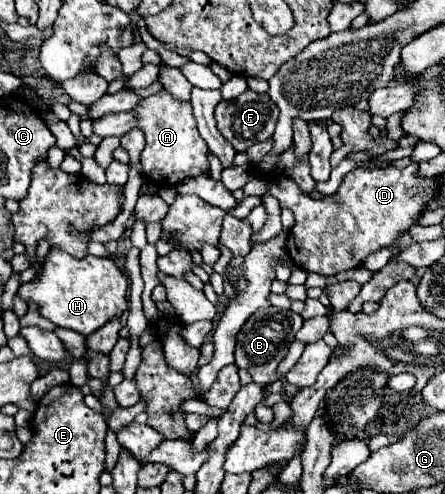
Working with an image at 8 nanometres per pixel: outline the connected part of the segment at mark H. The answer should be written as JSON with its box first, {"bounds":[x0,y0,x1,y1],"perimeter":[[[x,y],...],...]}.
{"bounds":[17,246,129,336],"perimeter":[[[51,246],[37,276],[31,282],[21,284],[17,296],[21,296],[27,304],[37,304],[39,314],[55,326],[89,336],[101,328],[105,320],[121,316],[121,312],[127,310],[127,288],[129,280],[111,258],[85,256],[77,260],[61,248]]]}

